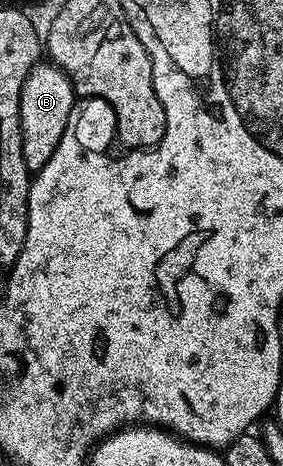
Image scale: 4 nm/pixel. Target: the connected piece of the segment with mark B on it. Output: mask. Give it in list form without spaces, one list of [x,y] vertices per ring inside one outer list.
[[[41,61],[26,76],[26,84],[22,84],[22,157],[26,160],[26,168],[30,171],[40,170],[54,156],[54,148],[58,148],[58,140],[62,140],[62,132],[66,132],[66,124],[74,113],[78,95],[72,81],[51,61]]]

